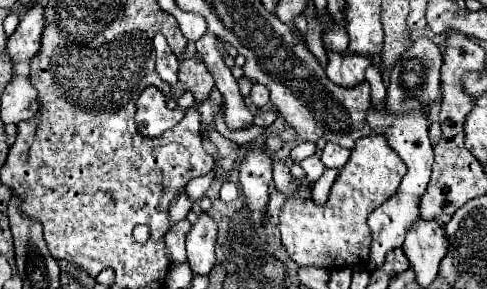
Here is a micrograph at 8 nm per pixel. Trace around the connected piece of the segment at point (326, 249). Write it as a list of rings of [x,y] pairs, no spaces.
[[[369,135],[357,141],[351,151],[351,159],[341,169],[341,175],[331,187],[329,199],[323,207],[315,204],[312,193],[305,185],[300,185],[296,192],[285,201],[281,209],[281,241],[289,257],[297,265],[315,265],[315,267],[359,267],[369,261],[371,251],[371,231],[367,217],[387,199],[391,199],[405,175],[407,167],[397,159],[397,153],[385,143],[381,135]]]

